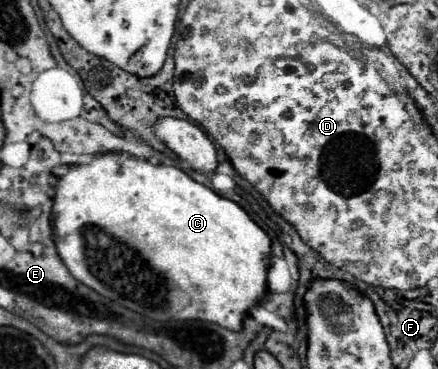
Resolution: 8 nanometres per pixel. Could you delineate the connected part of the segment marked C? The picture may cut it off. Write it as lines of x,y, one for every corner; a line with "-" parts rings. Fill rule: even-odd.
97,154
89,164
71,164
55,184
51,222
57,254
69,272
101,296
147,318
205,320
227,330
239,330
251,306
265,296
269,236
241,206
195,182
175,166
153,166
127,154
-
175,290
187,298
181,308
175,306

